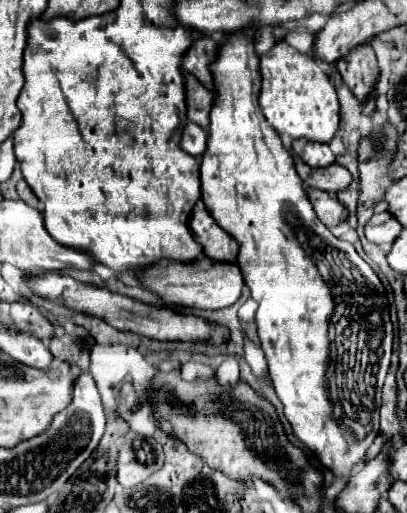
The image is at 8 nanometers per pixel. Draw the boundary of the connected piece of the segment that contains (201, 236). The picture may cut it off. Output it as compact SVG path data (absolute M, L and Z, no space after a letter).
M199 199L191 211L191 231L195 235L195 239L203 245L205 255L219 259L219 261L235 261L237 253L239 253L239 243L227 235L225 229L219 229L219 225L215 225L211 213L207 213L207 207L203 205L203 201Z

